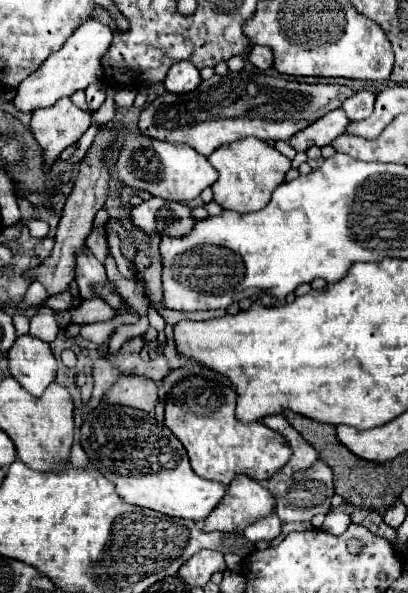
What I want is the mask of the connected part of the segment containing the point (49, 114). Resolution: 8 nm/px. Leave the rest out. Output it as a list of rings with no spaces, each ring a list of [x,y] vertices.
[[[61,98],[49,108],[37,108],[31,118],[33,134],[49,164],[53,164],[67,146],[77,142],[89,126],[91,114],[79,110],[71,98]]]

